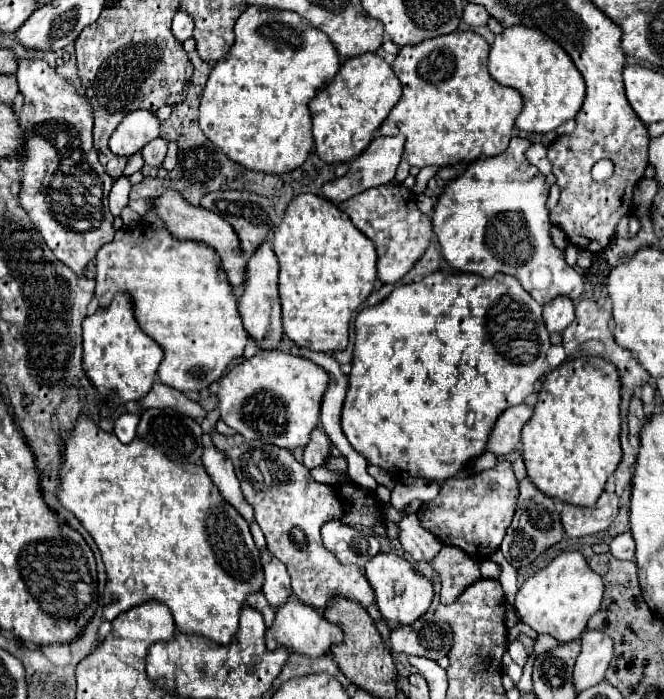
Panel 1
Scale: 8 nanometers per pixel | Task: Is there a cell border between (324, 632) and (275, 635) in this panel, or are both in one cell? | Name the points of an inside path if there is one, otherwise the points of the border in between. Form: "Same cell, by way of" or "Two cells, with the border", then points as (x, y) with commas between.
Same cell, by way of (322, 634)

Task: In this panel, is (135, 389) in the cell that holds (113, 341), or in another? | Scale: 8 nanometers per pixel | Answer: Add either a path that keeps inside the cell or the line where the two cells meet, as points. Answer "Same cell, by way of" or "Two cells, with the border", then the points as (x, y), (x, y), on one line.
Same cell, by way of (128, 362)

